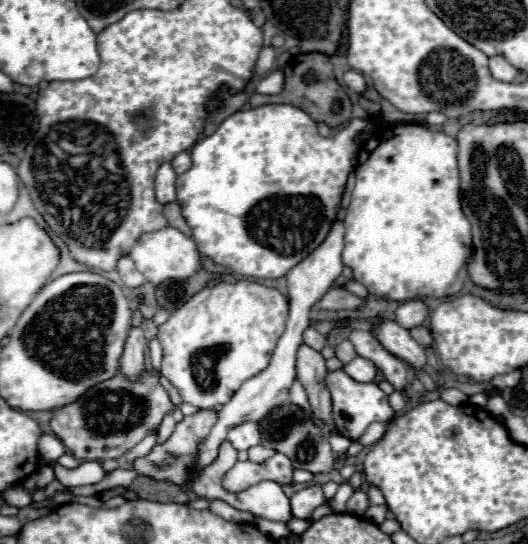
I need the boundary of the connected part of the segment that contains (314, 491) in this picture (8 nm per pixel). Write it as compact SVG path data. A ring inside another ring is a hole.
M310 485L310 487L304 487L300 491L296 491L292 497L292 513L294 517L310 517L310 513L322 505L326 501L324 493L322 493L322 485Z

